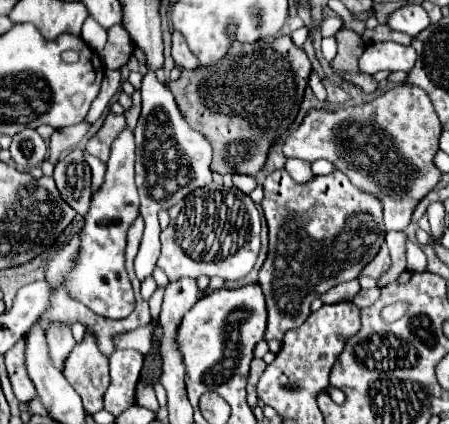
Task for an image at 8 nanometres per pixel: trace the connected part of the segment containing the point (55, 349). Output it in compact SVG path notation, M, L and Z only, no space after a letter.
M50 324L46 330L46 336L48 336L48 346L50 346L50 356L56 368L62 368L66 356L76 344L72 338L72 332L66 324Z

